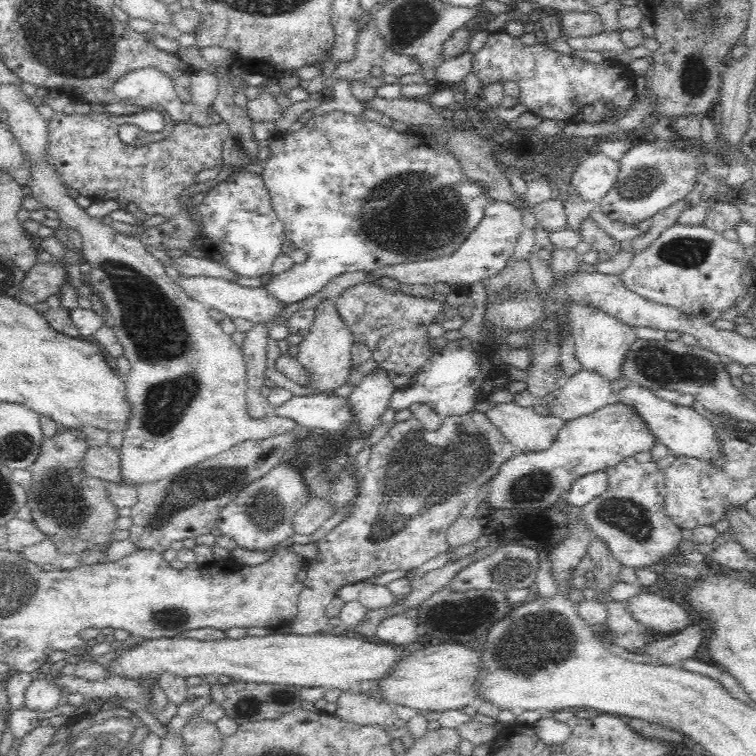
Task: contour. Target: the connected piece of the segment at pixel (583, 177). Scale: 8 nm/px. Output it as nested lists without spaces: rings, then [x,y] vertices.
[[[591,151],[579,161],[570,180],[582,198],[598,204],[614,186],[619,168],[619,160],[604,151]]]

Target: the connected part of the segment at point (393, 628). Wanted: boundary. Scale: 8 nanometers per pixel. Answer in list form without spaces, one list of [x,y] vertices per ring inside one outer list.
[[[392,614],[378,622],[374,636],[384,642],[393,642],[398,646],[410,645],[415,642],[417,637],[414,628],[416,628],[416,624],[412,622],[412,619],[403,614]]]

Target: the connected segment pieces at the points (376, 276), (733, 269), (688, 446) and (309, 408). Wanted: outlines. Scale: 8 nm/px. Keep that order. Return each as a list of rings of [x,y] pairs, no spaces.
[[[492,201],[486,203],[480,222],[466,235],[462,242],[458,243],[453,251],[434,258],[418,259],[417,261],[402,261],[390,263],[369,272],[370,282],[380,282],[386,278],[398,280],[408,286],[434,286],[434,284],[455,285],[476,284],[485,278],[496,274],[512,257],[516,239],[522,230],[523,216],[520,211],[510,204]]]
[[[676,224],[664,230],[650,246],[634,256],[632,262],[618,274],[620,284],[631,293],[647,301],[674,308],[685,315],[704,316],[709,312],[726,311],[742,295],[742,278],[745,246],[737,240],[728,240],[721,232],[706,226]]]
[[[642,383],[626,384],[624,388],[611,394],[610,401],[633,410],[655,442],[658,441],[668,446],[670,454],[710,458],[710,455],[714,454],[717,449],[711,422],[706,417],[694,411],[691,406],[676,405],[658,397],[656,391],[650,389],[649,386],[642,386]]]
[[[318,392],[315,395],[293,395],[284,404],[268,408],[268,417],[294,418],[298,421],[298,424],[312,429],[315,433],[328,434],[330,432],[342,432],[349,425],[349,410],[346,408],[346,401],[346,397]]]

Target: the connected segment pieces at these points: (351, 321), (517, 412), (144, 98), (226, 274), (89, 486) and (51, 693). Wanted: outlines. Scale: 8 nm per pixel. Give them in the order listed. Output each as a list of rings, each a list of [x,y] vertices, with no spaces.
[[[368,281],[347,288],[336,299],[338,311],[346,326],[350,327],[356,344],[369,348],[377,366],[386,373],[396,372],[411,378],[435,354],[426,328],[433,323],[433,314],[444,309],[449,300],[406,295]]]
[[[486,400],[486,404],[488,408],[484,414],[501,430],[516,451],[547,447],[565,421],[556,415],[540,415],[533,408],[517,405],[514,401]]]
[[[154,68],[126,74],[117,81],[114,91],[123,102],[168,115],[174,125],[188,123],[196,109],[191,103],[184,103],[176,97],[171,80]]]
[[[181,253],[172,258],[172,264],[183,276],[205,276],[206,278],[222,278],[228,282],[236,282],[240,275],[219,262],[206,259],[194,258]]]
[[[58,425],[50,435],[43,435],[39,444],[38,456],[28,468],[29,480],[24,485],[25,498],[23,504],[29,508],[31,523],[42,533],[60,555],[79,553],[102,554],[110,548],[112,542],[122,534],[118,530],[119,506],[110,499],[110,482],[90,476],[86,473],[85,458],[88,450],[87,429],[84,426]]]
[[[36,673],[32,682],[26,686],[25,706],[38,712],[52,710],[61,700],[60,690],[51,674]]]

